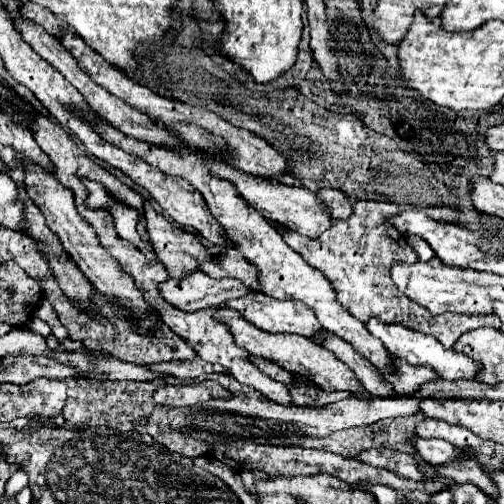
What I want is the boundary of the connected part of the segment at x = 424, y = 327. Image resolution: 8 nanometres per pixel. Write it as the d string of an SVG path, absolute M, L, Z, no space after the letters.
M357 201L355 209L349 219L335 221L331 229L327 229L317 239L303 239L295 233L295 237L289 237L289 231L283 235L285 243L293 247L303 259L319 269L337 291L339 303L351 311L353 317L359 321L367 321L369 317L383 319L383 323L401 323L409 329L433 335L443 347L451 349L455 339L459 339L463 333L479 329L479 327L493 327L501 329L501 321L497 315L487 317L463 317L463 315L439 315L433 317L425 307L413 303L407 295L403 295L395 283L391 281L391 267L393 263L417 263L419 257L415 249L407 243L405 235L399 235L395 227L387 225L385 219L399 213L399 205L393 203L381 203L381 201Z

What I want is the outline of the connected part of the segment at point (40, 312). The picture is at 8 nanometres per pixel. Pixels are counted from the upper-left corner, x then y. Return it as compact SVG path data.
M47 299L41 301L41 305L37 307L37 313L35 313L35 315L37 315L39 319L43 319L43 321L51 327L51 331L53 331L53 335L55 335L57 339L67 339L67 331L63 331L61 323L59 323L59 319L57 319L57 315L55 315L55 311L53 311L53 307L49 305Z

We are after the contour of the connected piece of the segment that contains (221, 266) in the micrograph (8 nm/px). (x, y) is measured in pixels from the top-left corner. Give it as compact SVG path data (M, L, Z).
M229 251L227 255L221 255L217 257L215 261L211 263L205 263L203 265L203 271L207 275L213 275L215 279L225 279L225 277L233 277L233 279L241 279L247 289L251 291L261 291L259 287L259 281L257 281L257 267L251 265L243 255L241 251Z

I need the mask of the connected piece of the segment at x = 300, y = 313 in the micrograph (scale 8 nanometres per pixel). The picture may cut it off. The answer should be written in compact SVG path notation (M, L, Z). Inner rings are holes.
M249 293L225 305L235 307L247 321L269 333L291 333L315 339L323 331L315 313L299 301L279 301L263 293Z

